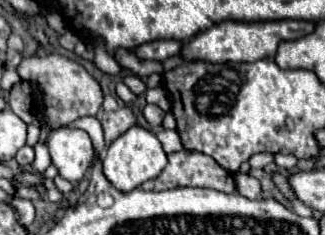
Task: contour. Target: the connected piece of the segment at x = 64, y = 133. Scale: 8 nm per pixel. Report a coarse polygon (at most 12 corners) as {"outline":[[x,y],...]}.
{"outline":[[49,130],[47,146],[59,174],[81,182],[93,158],[89,134]]}

